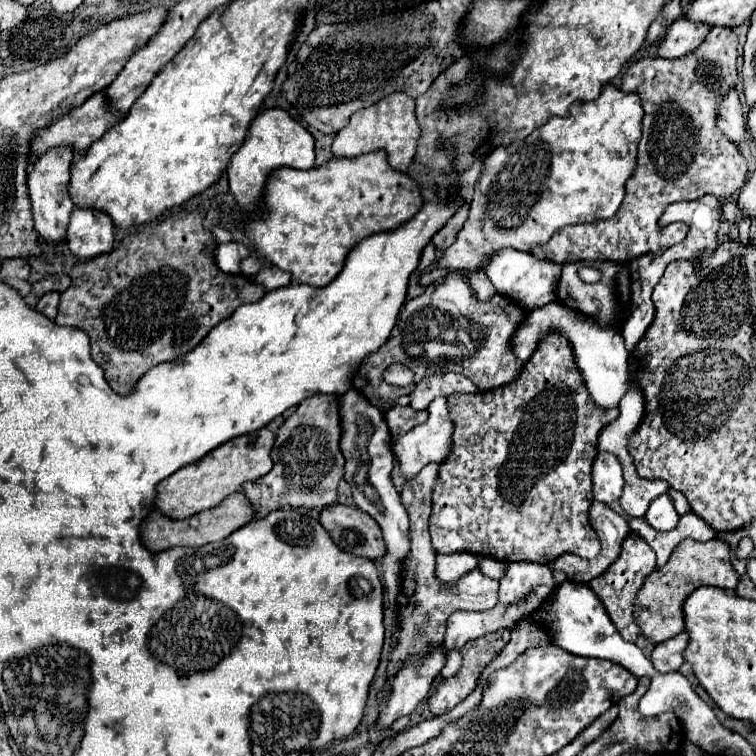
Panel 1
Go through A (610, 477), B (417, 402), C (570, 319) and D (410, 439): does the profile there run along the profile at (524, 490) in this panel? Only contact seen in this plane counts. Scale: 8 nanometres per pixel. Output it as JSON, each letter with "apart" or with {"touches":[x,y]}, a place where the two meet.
{"A":{"touches":[591,476]},"B":{"touches":[462,392]},"C":{"touches":[576,367]},"D":{"touches":[452,430]}}

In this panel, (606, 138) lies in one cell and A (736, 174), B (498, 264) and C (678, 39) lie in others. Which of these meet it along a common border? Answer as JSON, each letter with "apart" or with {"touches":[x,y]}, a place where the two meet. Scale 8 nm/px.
{"A":{"touches":[625,182]},"B":{"touches":[502,249]},"C":"apart"}

